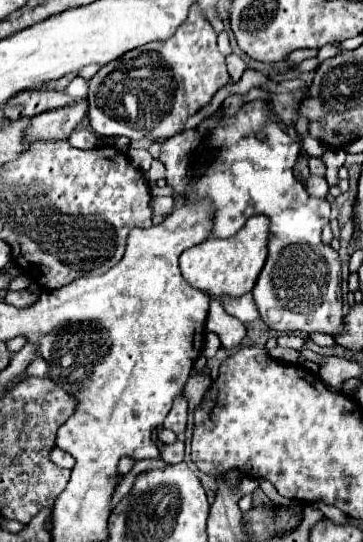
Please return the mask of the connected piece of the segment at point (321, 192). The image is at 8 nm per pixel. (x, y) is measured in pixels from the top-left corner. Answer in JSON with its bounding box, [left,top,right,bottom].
[304,174,328,198]

